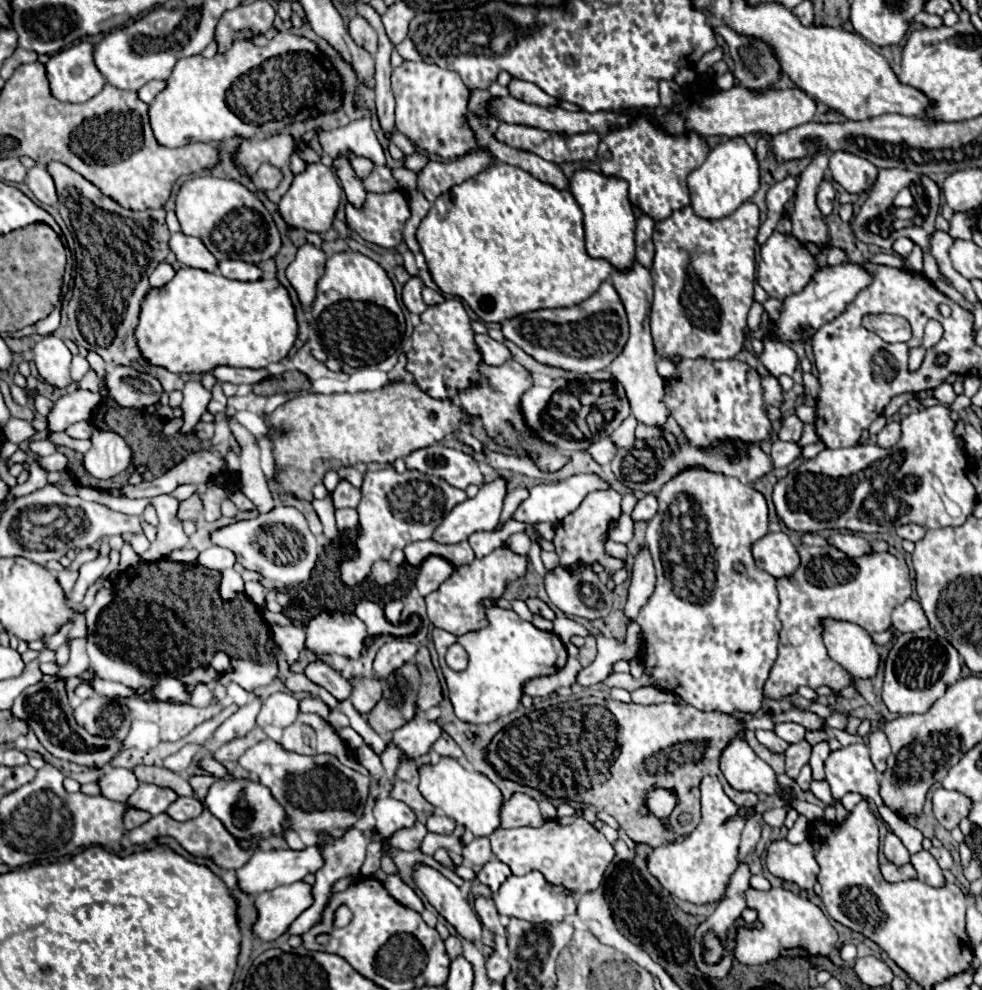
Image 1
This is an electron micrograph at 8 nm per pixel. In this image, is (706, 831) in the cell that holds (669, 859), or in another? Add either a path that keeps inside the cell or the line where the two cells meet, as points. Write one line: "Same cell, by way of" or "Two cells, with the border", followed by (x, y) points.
Same cell, by way of (690, 852)

